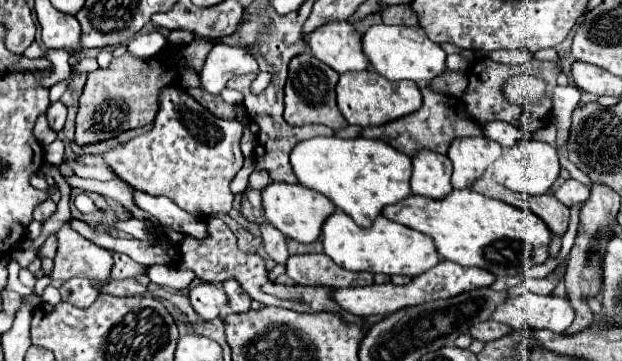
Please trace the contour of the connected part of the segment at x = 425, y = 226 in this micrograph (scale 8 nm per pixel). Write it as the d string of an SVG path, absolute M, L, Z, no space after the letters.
M452 189L444 199L408 195L408 199L402 199L392 207L384 207L382 215L432 237L440 257L468 267L482 267L496 277L524 277L534 263L544 263L548 259L550 229L538 215L518 209L516 205L490 199L472 189Z

